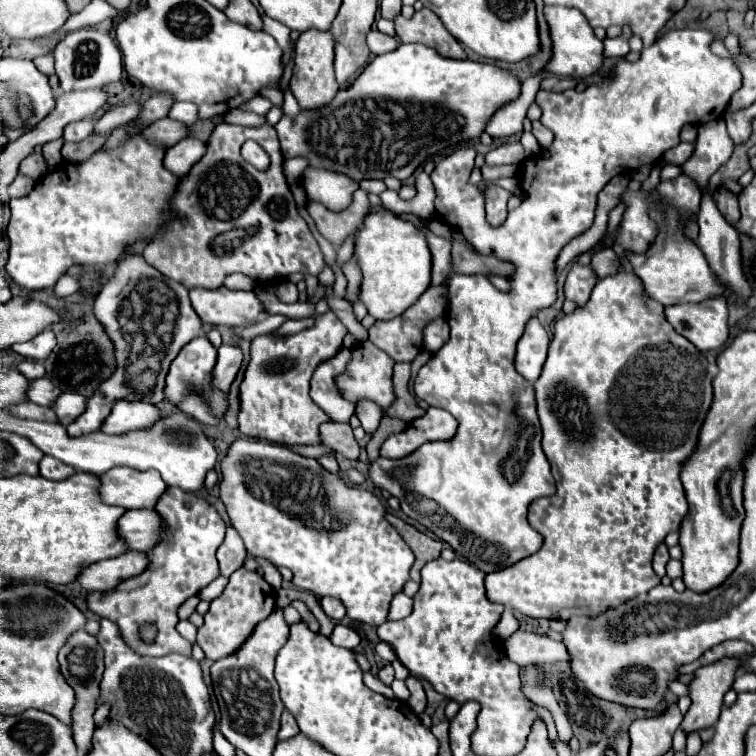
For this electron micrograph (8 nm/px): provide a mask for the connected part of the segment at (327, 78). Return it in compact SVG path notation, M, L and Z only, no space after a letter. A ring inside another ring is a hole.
M308 29L300 35L296 41L296 57L294 57L294 77L290 79L290 87L294 97L298 99L298 105L302 109L318 109L336 95L340 85L336 83L336 73L334 73L334 39L332 31L316 31Z

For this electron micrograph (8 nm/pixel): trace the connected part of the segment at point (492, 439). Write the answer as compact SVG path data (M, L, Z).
M704 29L668 31L652 47L644 49L636 63L620 61L612 81L608 83L590 85L582 93L538 91L536 103L542 107L540 121L546 127L552 127L554 143L548 149L548 157L524 159L518 181L526 193L526 199L508 215L508 221L504 221L500 227L488 225L484 195L478 187L468 183L476 157L474 147L456 149L444 157L432 173L436 187L436 213L452 229L460 231L466 241L476 247L476 251L502 257L502 261L514 265L512 277L508 279L510 291L498 291L482 274L452 275L448 285L448 297L452 297L452 311L448 311L450 339L418 371L414 393L428 405L454 413L458 431L448 441L424 443L408 457L374 459L368 463L366 477L374 483L374 487L386 489L390 495L400 499L402 511L410 519L422 523L436 537L450 543L460 557L474 563L484 573L514 565L542 547L542 535L526 521L528 503L556 491L550 465L540 447L542 429L536 415L534 387L514 367L516 343L522 337L528 319L534 317L540 309L554 305L558 299L556 259L570 239L584 233L592 225L596 199L604 185L624 171L638 171L642 165L654 165L664 155L664 151L680 143L678 135L686 123L702 125L718 119L732 93L742 87L742 75L738 67L730 59L720 59L710 51L712 39L714 35Z

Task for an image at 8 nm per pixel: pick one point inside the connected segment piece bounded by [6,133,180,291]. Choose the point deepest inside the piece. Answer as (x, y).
(89, 212)

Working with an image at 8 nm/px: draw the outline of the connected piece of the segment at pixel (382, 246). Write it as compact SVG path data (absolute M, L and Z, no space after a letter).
M388 209L364 217L362 229L356 235L354 255L362 269L358 299L374 319L394 319L402 315L430 285L430 251L424 233Z

